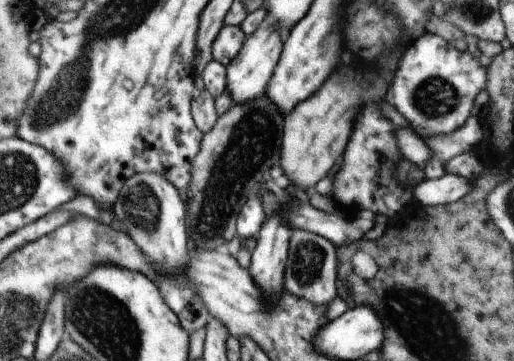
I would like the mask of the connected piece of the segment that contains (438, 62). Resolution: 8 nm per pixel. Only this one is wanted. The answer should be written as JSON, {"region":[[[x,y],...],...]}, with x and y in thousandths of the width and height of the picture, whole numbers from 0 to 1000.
{"region":[[[831,91],[792,133],[776,183],[776,211],[768,199],[768,222],[749,260],[749,277],[780,310],[821,385],[866,377],[909,338],[926,263],[947,238],[947,211],[942,161],[932,172],[916,144],[893,144],[883,122]]]}

